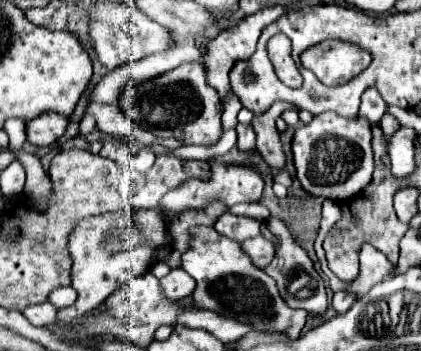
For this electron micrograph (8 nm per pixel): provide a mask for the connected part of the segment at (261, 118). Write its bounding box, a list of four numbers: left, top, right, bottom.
[252,100,292,169]

